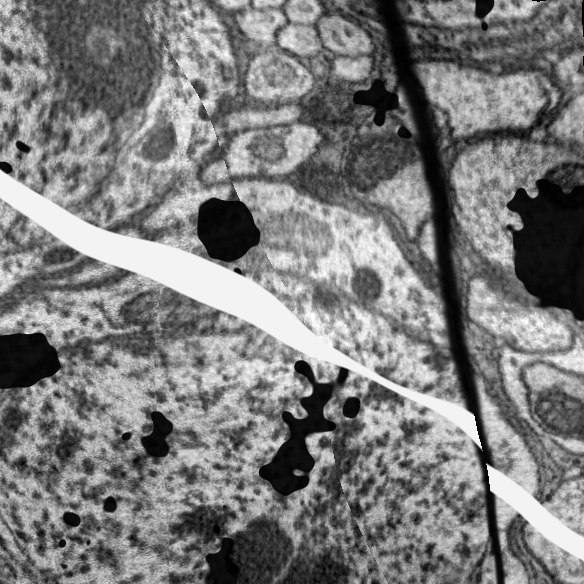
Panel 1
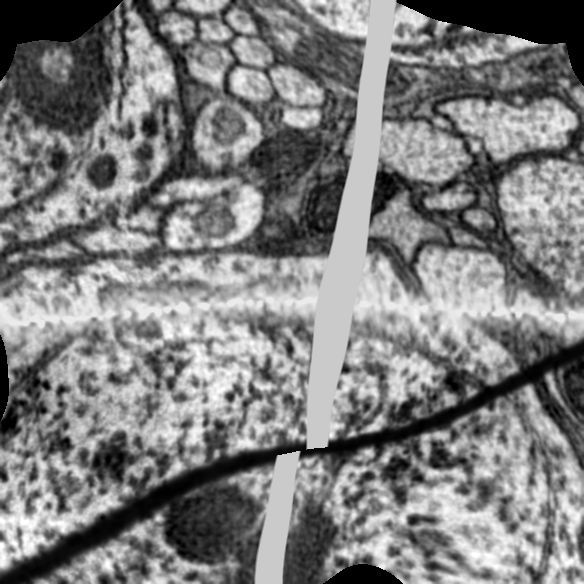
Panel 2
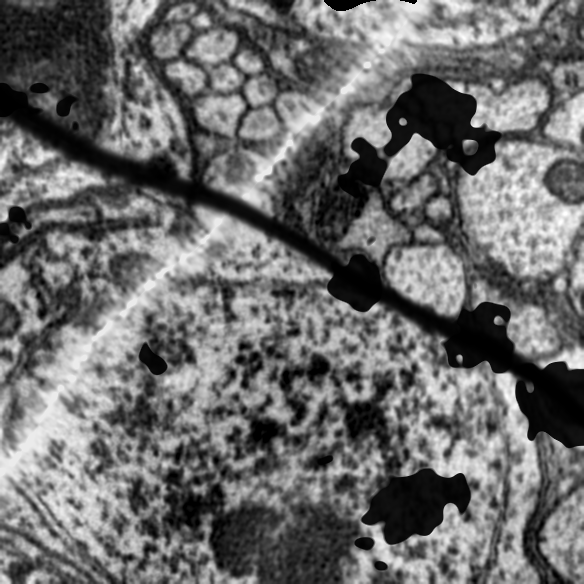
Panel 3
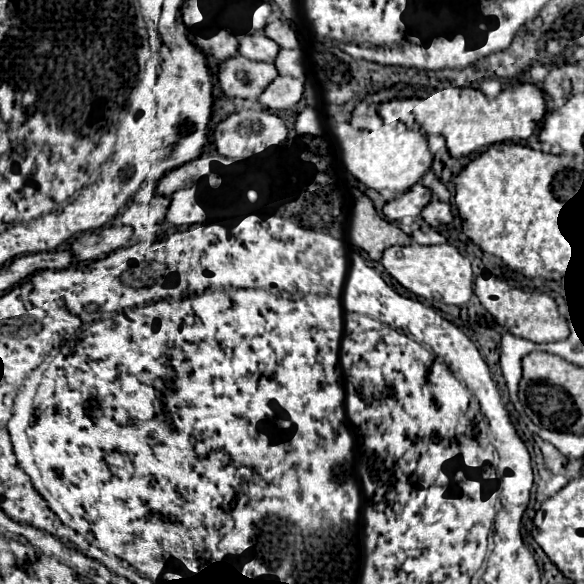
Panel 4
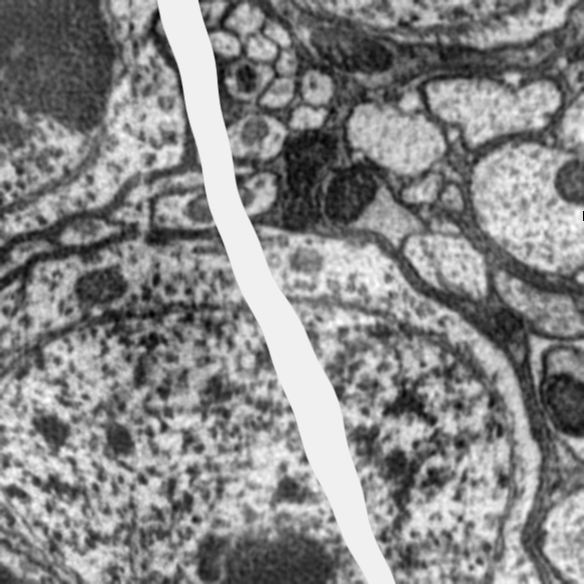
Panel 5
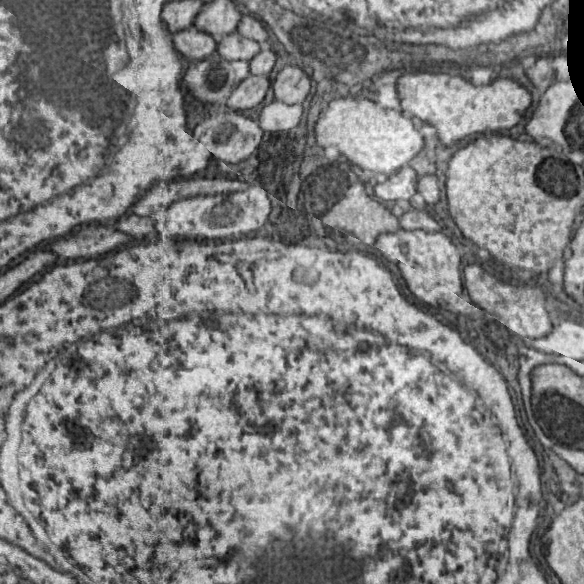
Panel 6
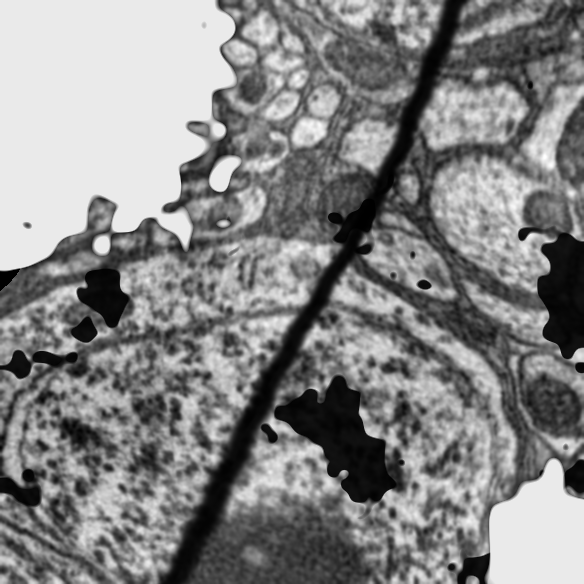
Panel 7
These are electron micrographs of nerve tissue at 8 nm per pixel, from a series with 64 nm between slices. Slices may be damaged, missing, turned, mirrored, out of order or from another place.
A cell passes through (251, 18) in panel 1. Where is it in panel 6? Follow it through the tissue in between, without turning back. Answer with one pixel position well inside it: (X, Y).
(210, 81)

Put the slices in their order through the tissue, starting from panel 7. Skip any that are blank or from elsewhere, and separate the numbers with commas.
7, 6, 5, 4, 3, 2, 1

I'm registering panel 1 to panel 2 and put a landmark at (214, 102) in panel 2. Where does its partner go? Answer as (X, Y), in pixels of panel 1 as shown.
(262, 59)

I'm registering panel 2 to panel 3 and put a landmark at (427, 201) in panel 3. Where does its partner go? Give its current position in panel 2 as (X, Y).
(461, 207)

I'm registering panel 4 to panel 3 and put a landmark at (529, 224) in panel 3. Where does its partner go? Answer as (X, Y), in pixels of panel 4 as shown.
(539, 228)

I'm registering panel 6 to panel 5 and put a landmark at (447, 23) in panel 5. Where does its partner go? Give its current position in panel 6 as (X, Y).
(422, 19)

